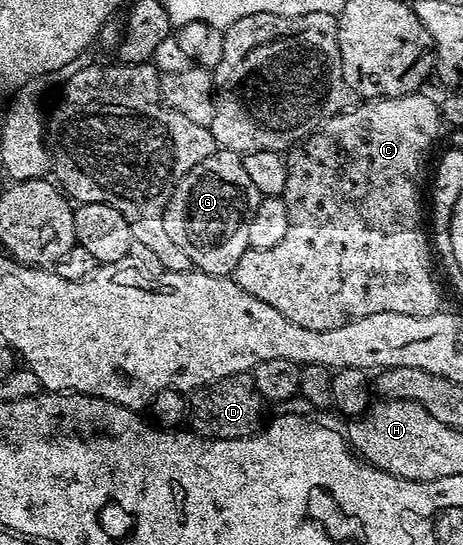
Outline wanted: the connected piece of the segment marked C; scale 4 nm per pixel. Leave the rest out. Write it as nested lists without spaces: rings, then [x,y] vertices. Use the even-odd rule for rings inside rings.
[[[424,91],[398,95],[397,97],[373,97],[361,100],[360,105],[348,109],[345,113],[336,113],[320,130],[309,132],[287,154],[286,185],[282,194],[286,203],[286,235],[274,247],[265,249],[247,249],[238,259],[234,279],[254,299],[262,299],[262,303],[270,303],[274,311],[282,311],[290,323],[298,323],[298,327],[310,327],[310,331],[330,331],[334,327],[342,327],[354,319],[362,319],[362,315],[378,315],[378,311],[398,311],[398,315],[430,315],[441,312],[440,289],[436,286],[434,269],[434,253],[430,248],[430,237],[426,232],[426,213],[420,210],[420,176],[424,173],[424,164],[428,161],[428,152],[442,130],[442,118],[439,104],[424,94]]]

